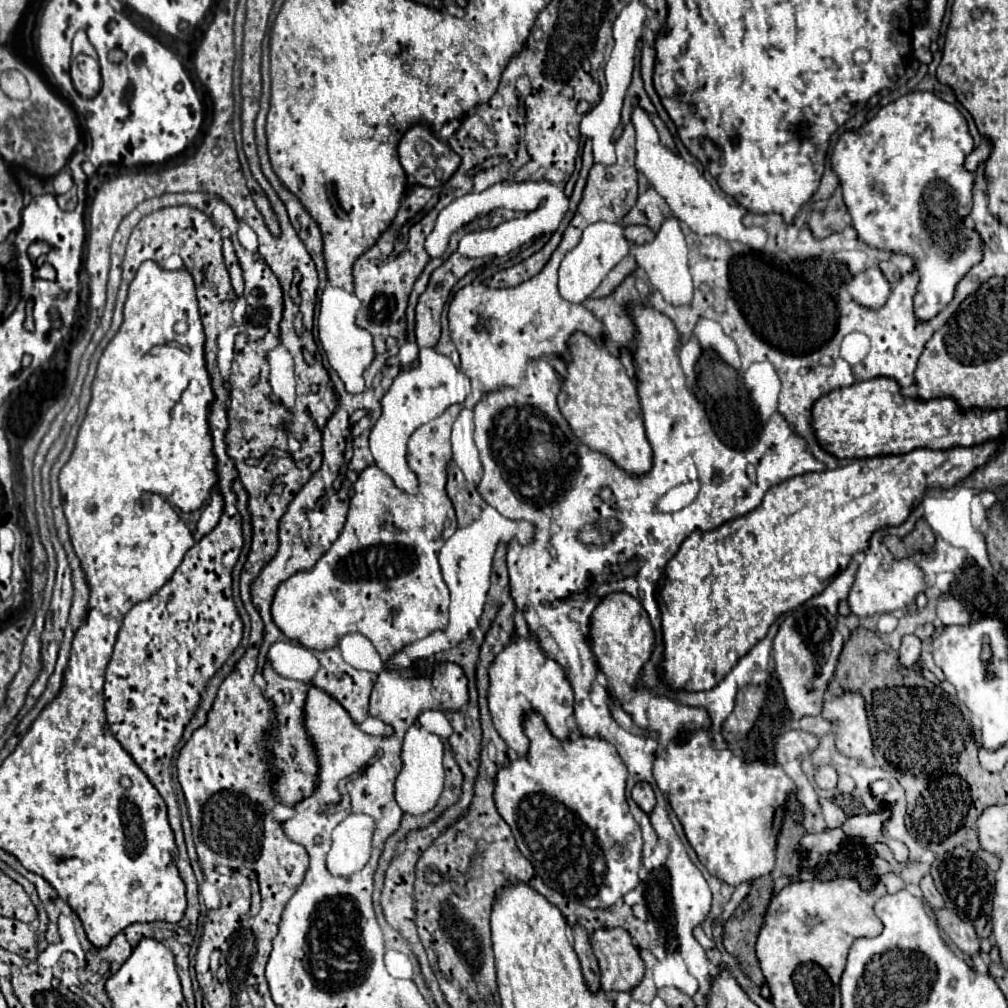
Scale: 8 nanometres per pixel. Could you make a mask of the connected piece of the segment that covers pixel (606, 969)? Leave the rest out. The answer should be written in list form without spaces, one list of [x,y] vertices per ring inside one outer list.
[[[599,928],[591,936],[593,952],[599,960],[601,988],[605,992],[633,990],[645,972],[639,948],[623,928]]]

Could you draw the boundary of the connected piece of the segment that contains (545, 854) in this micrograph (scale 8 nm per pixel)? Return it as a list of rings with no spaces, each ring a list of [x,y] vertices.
[[[535,710],[525,716],[523,728],[531,742],[529,752],[527,756],[507,762],[497,772],[493,792],[495,806],[511,826],[521,854],[535,866],[549,888],[587,908],[609,908],[639,884],[637,872],[641,866],[643,840],[639,824],[633,820],[625,800],[627,768],[613,744],[597,736],[585,738],[585,734],[559,740]]]

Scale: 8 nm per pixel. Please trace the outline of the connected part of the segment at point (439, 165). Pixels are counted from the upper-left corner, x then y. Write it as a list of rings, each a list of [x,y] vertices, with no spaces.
[[[415,124],[403,134],[403,138],[399,142],[399,160],[407,174],[413,174],[419,184],[429,186],[429,188],[435,188],[435,186],[441,186],[443,182],[447,182],[461,164],[459,154],[453,152],[447,142],[439,140],[439,136],[427,124]]]

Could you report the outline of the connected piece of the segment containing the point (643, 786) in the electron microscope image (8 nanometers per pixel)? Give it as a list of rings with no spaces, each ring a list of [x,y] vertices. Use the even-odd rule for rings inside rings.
[[[639,782],[639,784],[633,788],[631,796],[633,796],[633,800],[641,806],[643,812],[649,814],[649,812],[653,810],[653,806],[655,806],[655,794],[653,794],[653,788],[651,788],[647,782]]]

